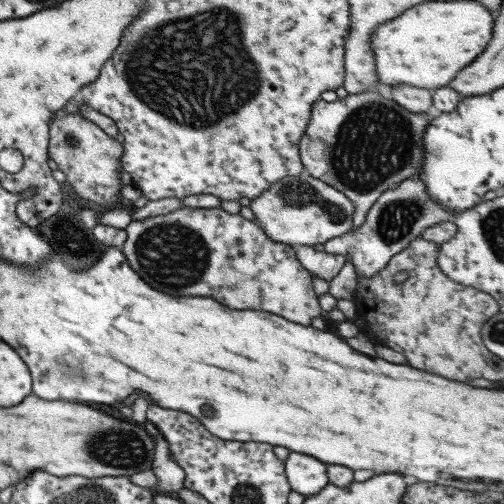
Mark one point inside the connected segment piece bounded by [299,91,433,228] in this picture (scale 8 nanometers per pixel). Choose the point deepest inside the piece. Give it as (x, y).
(362, 145)

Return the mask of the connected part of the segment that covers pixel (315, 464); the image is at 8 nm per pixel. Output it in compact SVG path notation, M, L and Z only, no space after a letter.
M289 451L288 458L283 463L291 490L303 494L305 498L320 492L320 489L329 483L327 464L320 462L320 460L313 456Z

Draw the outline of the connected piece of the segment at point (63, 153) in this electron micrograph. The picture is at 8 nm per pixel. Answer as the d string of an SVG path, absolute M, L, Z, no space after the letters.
M78 113L63 114L54 118L49 124L48 154L58 165L58 169L66 175L66 181L74 192L98 206L115 209L121 206L120 160L124 154L124 146L114 138L110 138L92 121L86 120Z

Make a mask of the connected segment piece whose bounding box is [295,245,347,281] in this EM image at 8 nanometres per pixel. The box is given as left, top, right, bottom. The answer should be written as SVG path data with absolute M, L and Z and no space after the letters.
M298 245L295 248L301 265L325 281L331 281L340 272L347 258L345 256L326 251L317 251L313 247Z

